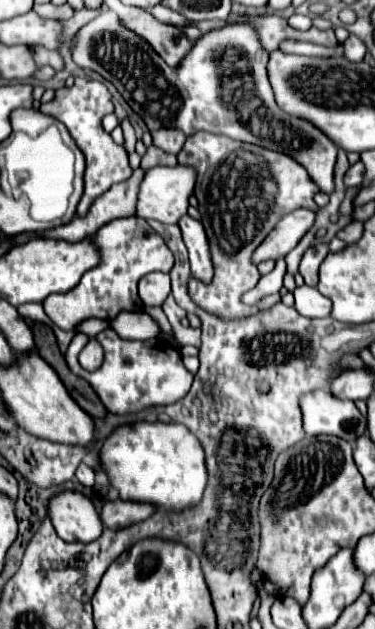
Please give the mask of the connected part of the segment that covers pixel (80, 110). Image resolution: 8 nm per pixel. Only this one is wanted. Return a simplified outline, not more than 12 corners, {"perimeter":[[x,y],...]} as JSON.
{"perimeter":[[75,78],[41,112],[85,154],[85,216],[113,182],[131,178],[127,152],[101,128],[105,84]]}

